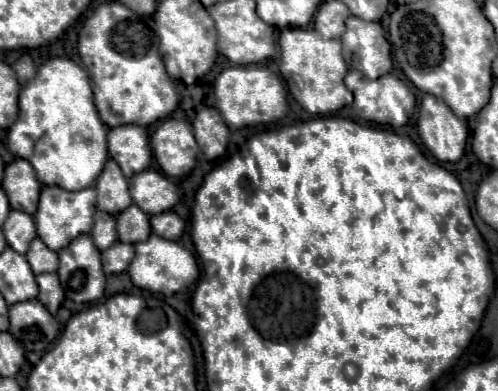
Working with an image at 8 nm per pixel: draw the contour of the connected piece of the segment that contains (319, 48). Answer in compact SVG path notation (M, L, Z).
M286 28L280 34L282 66L290 94L312 114L330 114L352 104L352 92L344 86L348 66L342 58L340 40L324 40L310 28Z

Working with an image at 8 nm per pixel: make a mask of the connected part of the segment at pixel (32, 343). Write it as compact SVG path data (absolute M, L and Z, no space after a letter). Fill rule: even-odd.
M38 300L10 306L10 334L32 352L46 350L58 334L58 322Z

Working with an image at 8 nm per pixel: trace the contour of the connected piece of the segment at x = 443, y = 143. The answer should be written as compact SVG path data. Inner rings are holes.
M426 94L420 104L418 132L424 146L440 162L458 162L466 148L468 126L440 98Z

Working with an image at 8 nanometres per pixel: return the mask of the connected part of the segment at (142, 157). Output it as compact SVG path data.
M118 126L108 132L108 154L118 162L126 178L148 168L152 150L142 126Z

